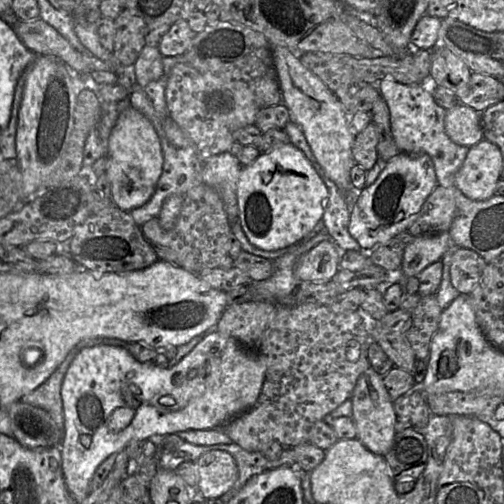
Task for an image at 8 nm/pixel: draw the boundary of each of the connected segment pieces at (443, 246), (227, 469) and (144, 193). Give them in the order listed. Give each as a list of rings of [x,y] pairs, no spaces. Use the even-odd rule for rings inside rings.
[[[449,231],[413,237],[404,250],[400,267],[403,275],[406,278],[416,277],[430,264],[441,261],[449,246]]]
[[[226,451],[206,452],[195,463],[199,473],[197,490],[207,500],[220,498],[232,488],[237,480],[237,464],[232,455]]]
[[[128,107],[120,112],[108,142],[105,173],[111,183],[114,206],[131,211],[144,205],[153,195],[163,169],[163,152],[152,122],[139,110]]]

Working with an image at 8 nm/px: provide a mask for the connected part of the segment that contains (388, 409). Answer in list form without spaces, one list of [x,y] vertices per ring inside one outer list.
[[[370,366],[357,379],[352,396],[352,420],[356,426],[357,439],[372,453],[380,456],[391,448],[397,417],[393,402],[385,388],[383,376]]]

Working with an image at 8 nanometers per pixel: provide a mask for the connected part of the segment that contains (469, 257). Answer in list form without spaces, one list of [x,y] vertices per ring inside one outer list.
[[[455,248],[452,252],[450,278],[453,287],[460,293],[469,295],[479,282],[486,261],[475,251]]]

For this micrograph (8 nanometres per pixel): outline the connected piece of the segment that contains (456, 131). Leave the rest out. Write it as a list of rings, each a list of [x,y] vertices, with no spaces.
[[[460,102],[446,110],[444,126],[448,137],[461,146],[474,146],[484,138],[480,113]]]

